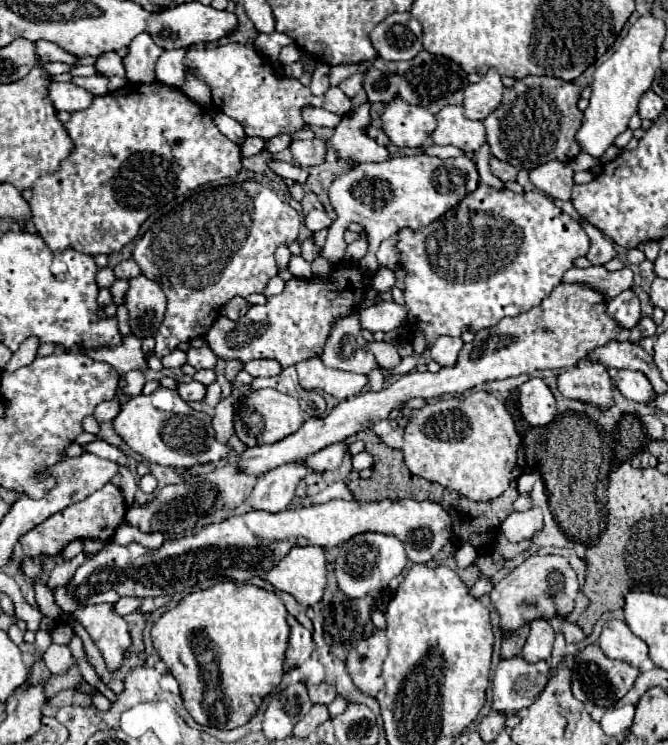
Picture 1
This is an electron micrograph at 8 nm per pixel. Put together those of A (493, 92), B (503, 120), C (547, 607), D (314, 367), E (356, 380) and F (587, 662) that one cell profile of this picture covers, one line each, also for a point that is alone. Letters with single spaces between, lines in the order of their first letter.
A
B
C
D E
F

